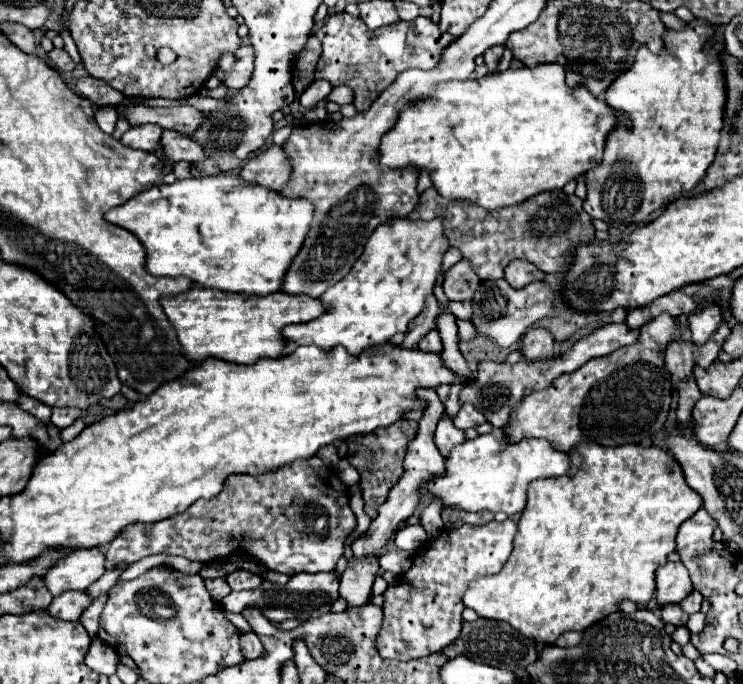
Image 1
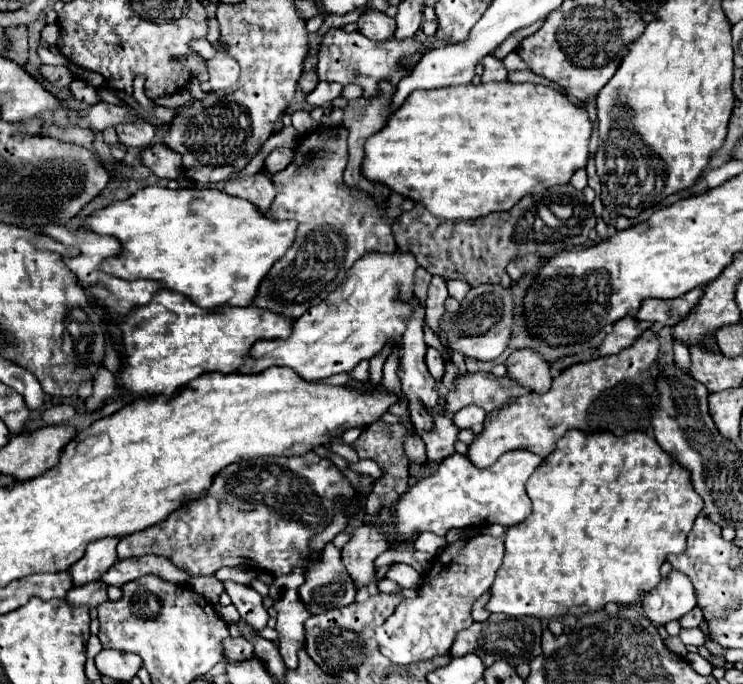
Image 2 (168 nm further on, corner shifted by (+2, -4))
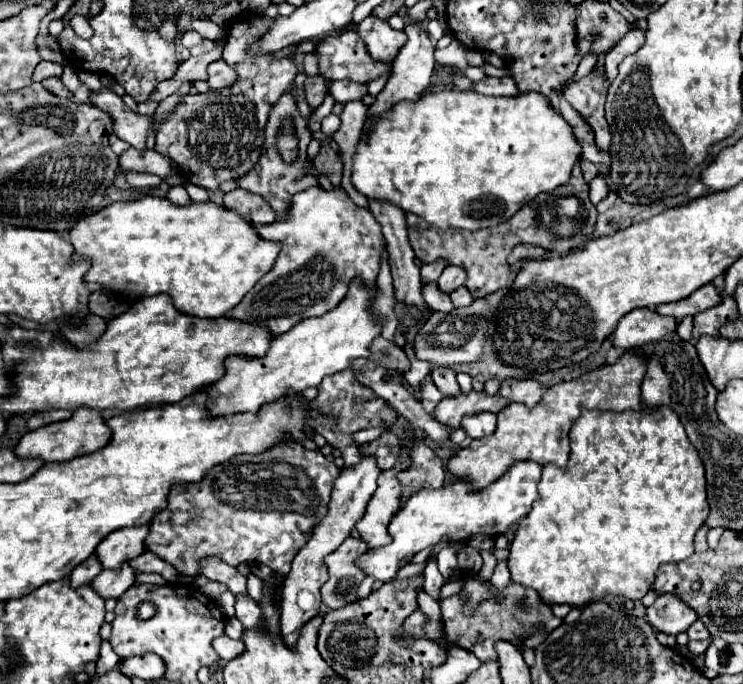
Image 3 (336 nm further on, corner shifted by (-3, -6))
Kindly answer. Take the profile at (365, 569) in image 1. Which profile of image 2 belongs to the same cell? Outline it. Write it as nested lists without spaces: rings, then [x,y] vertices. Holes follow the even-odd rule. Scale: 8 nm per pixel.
[[[361,524],[343,546],[343,564],[357,588],[363,588],[375,576],[373,560],[389,548],[389,534],[373,524]]]

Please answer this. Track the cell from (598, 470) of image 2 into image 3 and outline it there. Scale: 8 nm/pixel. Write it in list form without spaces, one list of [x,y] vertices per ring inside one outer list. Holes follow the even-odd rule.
[[[660,408],[652,412],[602,412],[602,410],[584,410],[584,414],[576,420],[576,424],[570,430],[570,458],[564,468],[560,466],[544,466],[542,468],[542,478],[538,484],[538,494],[540,498],[534,502],[532,512],[524,516],[518,524],[518,530],[514,534],[514,540],[510,544],[510,554],[508,554],[508,568],[512,582],[522,584],[526,588],[532,588],[544,598],[548,606],[554,604],[570,604],[570,606],[582,606],[592,600],[604,598],[608,594],[614,596],[626,596],[630,600],[640,600],[654,584],[656,570],[662,562],[680,562],[686,560],[694,554],[694,534],[698,528],[706,522],[708,518],[708,502],[706,502],[706,478],[704,478],[704,466],[702,460],[698,458],[698,452],[690,444],[684,426],[678,420],[678,414]]]

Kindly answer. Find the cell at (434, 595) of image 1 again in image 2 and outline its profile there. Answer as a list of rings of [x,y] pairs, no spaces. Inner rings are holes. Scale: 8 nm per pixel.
[[[481,534],[467,542],[453,542],[447,550],[433,558],[431,570],[423,576],[419,596],[403,600],[399,608],[377,628],[377,642],[381,654],[393,664],[413,664],[433,656],[449,654],[459,630],[473,624],[473,602],[485,594],[503,560],[503,538]]]

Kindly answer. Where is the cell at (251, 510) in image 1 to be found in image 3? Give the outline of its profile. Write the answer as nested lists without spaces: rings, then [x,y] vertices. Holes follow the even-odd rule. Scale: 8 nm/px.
[[[282,442],[264,454],[240,454],[214,466],[200,484],[174,486],[168,496],[168,506],[150,522],[144,546],[148,552],[170,562],[184,576],[198,576],[202,572],[200,560],[206,556],[218,556],[230,566],[258,562],[286,576],[290,572],[290,562],[308,542],[312,528],[318,526],[324,512],[328,512],[332,484],[338,476],[340,468],[334,462],[324,458],[318,450],[306,450],[298,442]]]

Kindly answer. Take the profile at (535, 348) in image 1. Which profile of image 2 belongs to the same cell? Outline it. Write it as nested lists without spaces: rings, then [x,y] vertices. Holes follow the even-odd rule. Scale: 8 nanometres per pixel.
[[[515,350],[505,366],[511,380],[535,394],[545,394],[551,388],[549,364],[533,350]]]

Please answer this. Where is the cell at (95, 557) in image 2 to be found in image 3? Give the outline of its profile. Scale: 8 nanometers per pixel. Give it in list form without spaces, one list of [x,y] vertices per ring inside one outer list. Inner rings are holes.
[[[148,526],[116,530],[108,534],[108,538],[100,542],[100,546],[96,546],[94,556],[98,558],[104,570],[118,570],[124,562],[144,552],[146,534],[148,534]]]

